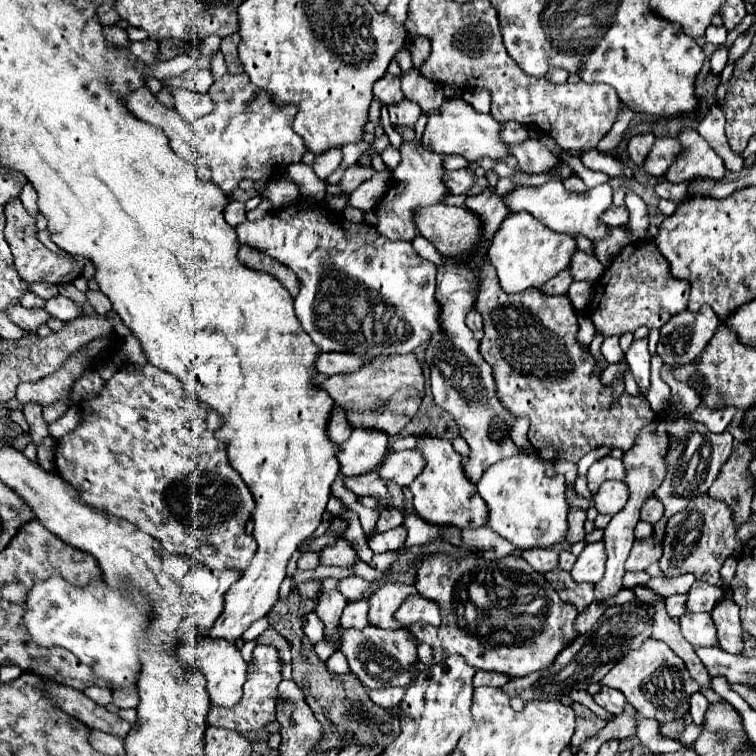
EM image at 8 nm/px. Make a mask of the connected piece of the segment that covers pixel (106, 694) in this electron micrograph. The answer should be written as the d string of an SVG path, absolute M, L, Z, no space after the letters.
M91 686L91 688L85 688L83 690L93 702L97 702L97 704L101 704L101 706L107 706L107 704L111 704L113 702L113 696L111 696L111 690L107 690L107 688L99 688L99 686Z

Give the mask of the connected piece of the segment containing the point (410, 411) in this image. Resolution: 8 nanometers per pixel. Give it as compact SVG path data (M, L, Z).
M415 354L403 356L377 356L363 364L357 372L329 376L319 388L327 390L333 398L333 408L343 408L351 428L379 430L395 436L415 416L423 400L425 376Z

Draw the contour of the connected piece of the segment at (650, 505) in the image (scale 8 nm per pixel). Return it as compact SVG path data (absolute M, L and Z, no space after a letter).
M651 496L645 500L645 504L641 508L641 520L649 522L649 524L657 524L663 518L663 510L665 510L663 504L655 496Z

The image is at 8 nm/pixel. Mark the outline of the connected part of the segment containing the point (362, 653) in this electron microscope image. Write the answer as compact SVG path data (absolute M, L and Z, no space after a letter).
M367 626L365 630L345 630L341 652L347 656L351 672L371 690L389 686L409 686L415 678L415 668L419 664L415 640L403 628L381 630L375 626Z

